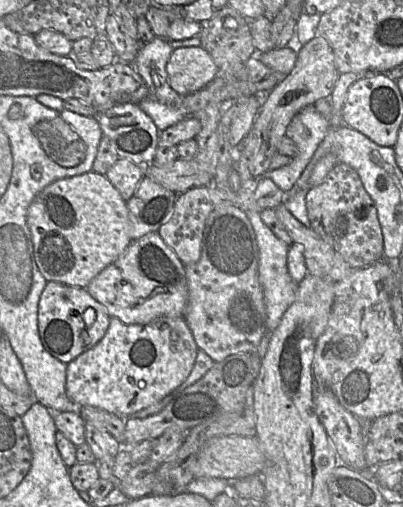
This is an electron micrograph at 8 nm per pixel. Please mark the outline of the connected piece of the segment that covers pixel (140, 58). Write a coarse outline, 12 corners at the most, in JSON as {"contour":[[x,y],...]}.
{"contour":[[167,38],[142,44],[133,67],[149,89],[138,105],[160,132],[185,118],[168,83]]}

